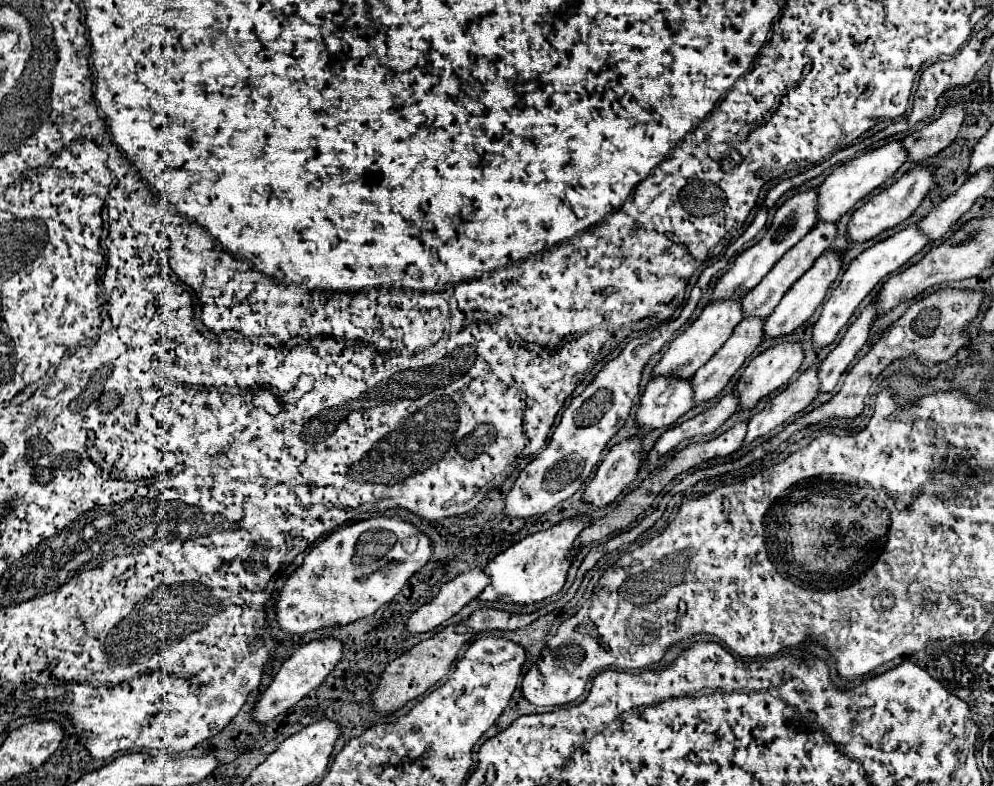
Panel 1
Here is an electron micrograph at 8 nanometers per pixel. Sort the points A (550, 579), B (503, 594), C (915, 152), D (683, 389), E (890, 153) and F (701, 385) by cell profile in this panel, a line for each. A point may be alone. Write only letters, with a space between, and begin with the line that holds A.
A B
C
D
E
F

